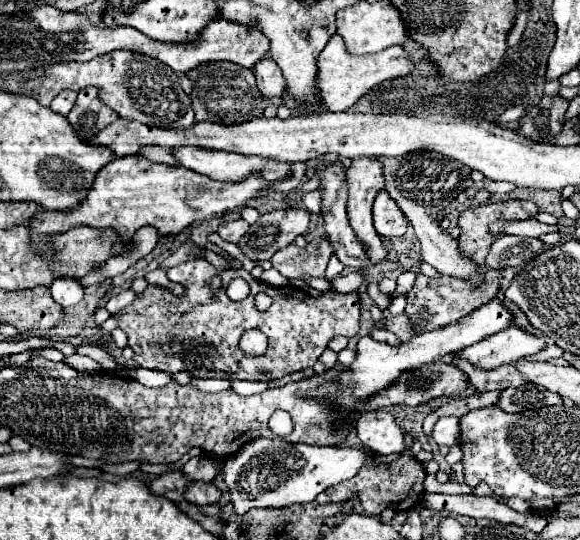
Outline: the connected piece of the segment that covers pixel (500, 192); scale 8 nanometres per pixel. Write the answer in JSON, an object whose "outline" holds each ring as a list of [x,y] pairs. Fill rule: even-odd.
{"outline":[[[485,179],[485,181],[483,181],[483,189],[489,191],[493,197],[503,197],[503,195],[507,195],[509,191],[513,191],[513,189],[517,189],[517,187],[511,185],[511,183],[495,183],[495,181]]]}

